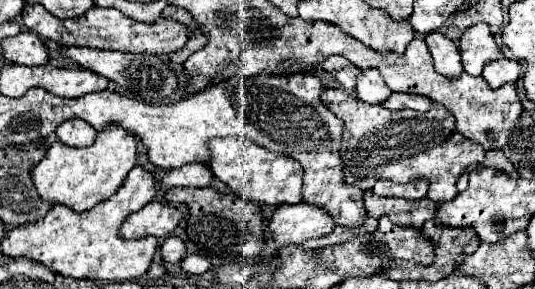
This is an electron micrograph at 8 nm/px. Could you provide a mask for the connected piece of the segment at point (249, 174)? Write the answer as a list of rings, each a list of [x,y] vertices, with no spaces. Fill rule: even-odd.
[[[212,139],[208,147],[212,151],[212,173],[244,199],[264,205],[296,203],[294,199],[302,199],[302,165],[296,159],[268,151],[248,139]]]

